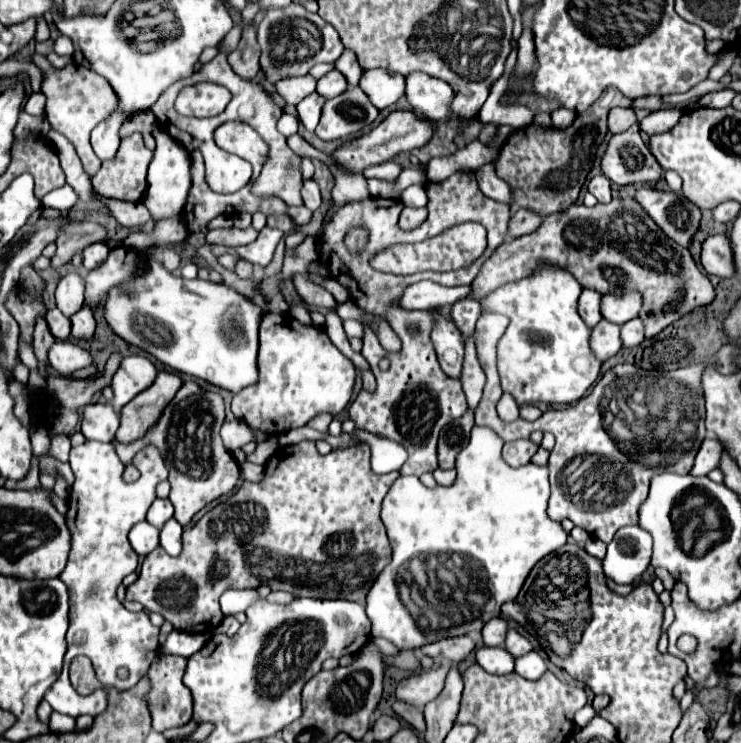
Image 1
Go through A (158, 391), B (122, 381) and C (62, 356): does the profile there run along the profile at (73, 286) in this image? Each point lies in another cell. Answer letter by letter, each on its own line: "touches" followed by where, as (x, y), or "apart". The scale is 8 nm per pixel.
A: apart
B: apart
C: apart

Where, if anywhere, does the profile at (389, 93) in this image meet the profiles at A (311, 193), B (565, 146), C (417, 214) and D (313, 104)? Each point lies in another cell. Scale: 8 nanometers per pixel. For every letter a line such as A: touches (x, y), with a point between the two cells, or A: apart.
A: apart
B: apart
C: apart
D: apart

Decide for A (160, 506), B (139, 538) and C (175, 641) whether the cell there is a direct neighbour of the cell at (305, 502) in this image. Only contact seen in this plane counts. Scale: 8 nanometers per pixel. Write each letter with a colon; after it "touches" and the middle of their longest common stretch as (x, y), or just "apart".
A: apart
B: touches (151, 550)
C: touches (192, 632)

